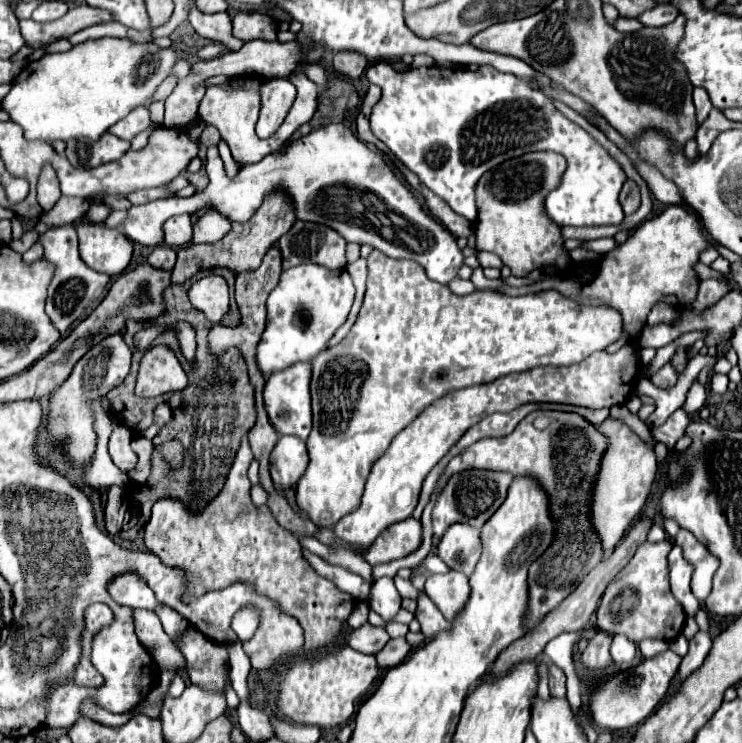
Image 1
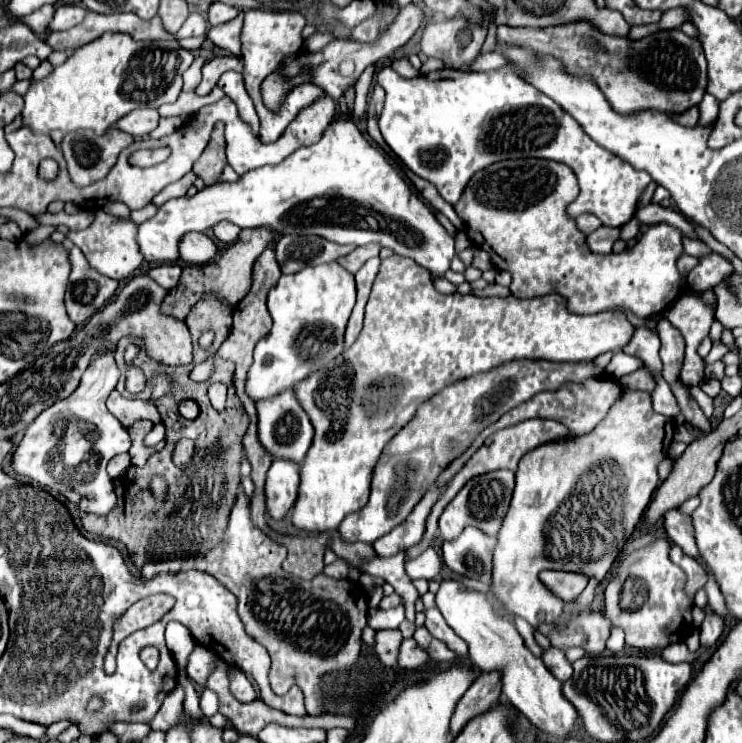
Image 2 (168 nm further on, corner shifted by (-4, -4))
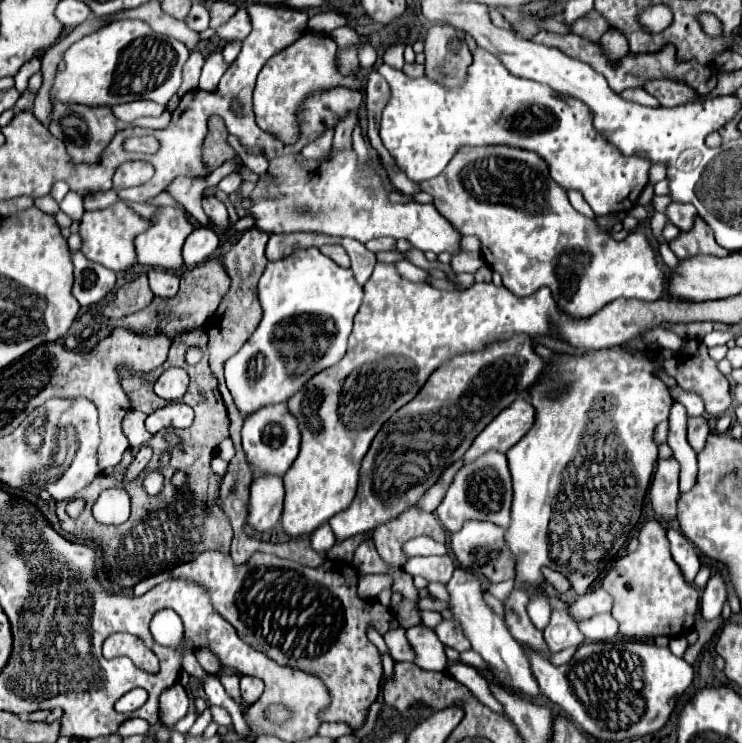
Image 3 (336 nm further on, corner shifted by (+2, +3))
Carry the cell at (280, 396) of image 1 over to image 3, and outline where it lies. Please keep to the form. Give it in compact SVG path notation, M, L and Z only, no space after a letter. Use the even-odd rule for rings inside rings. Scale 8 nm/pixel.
M285 403L265 407L263 411L255 411L255 415L249 415L245 419L243 451L245 451L247 463L251 465L255 475L281 477L295 461L295 457L299 453L299 441L301 441L301 433L297 427L297 419L287 411Z

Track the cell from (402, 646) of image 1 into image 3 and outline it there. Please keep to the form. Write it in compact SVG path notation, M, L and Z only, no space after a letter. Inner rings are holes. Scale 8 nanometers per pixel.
M417 625L407 631L409 643L415 649L415 665L427 669L427 671L443 671L447 667L447 655L445 655L445 645L435 637L435 631Z

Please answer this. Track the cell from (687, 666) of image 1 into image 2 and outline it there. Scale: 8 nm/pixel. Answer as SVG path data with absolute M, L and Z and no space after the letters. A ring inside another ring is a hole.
M709 612L707 618L701 624L701 636L699 636L701 646L707 652L713 650L715 644L717 644L717 640L719 640L719 636L721 636L721 632L723 632L723 618L717 616L717 614L713 614L713 612Z

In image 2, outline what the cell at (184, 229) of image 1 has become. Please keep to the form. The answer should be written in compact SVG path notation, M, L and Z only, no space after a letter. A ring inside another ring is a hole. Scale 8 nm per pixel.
M189 232L179 242L179 258L187 264L205 264L213 260L217 246L201 232Z

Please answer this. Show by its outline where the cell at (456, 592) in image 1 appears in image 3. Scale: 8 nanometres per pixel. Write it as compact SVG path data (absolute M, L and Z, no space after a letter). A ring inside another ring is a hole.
M457 567L451 581L449 581L449 585L447 585L447 591L451 595L449 603L451 603L451 613L453 613L455 621L461 623L465 635L469 637L469 641L473 645L473 651L477 651L491 665L491 673L503 685L507 685L507 687L511 687L511 689L515 689L523 695L531 695L531 697L541 695L537 679L531 673L531 667L529 667L529 661L523 653L521 643L511 637L511 633L507 631L507 627L503 623L503 617L495 615L485 605L485 601L481 597L481 581L477 579L477 575L473 575L471 571L467 571L463 567Z

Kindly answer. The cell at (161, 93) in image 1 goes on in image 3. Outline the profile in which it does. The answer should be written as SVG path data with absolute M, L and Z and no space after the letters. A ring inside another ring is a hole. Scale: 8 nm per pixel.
M193 51L183 67L183 85L179 89L179 95L185 95L187 91L193 91L197 89L197 83L199 83L199 73L201 73L201 67L203 67L203 55L199 51Z

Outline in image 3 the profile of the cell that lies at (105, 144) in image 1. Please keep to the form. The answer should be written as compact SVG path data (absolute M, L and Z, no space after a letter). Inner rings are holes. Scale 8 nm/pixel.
M51 101L53 111L51 111L51 121L49 121L49 131L65 141L67 153L73 157L73 163L97 163L101 157L101 151L107 147L107 143L113 139L115 131L125 129L127 125L111 113L111 107L87 107L79 103L61 103L61 101Z

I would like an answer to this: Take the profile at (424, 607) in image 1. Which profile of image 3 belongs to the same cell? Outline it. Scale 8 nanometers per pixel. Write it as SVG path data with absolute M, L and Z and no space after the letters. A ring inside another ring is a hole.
M443 619L443 621L439 623L439 627L435 629L435 633L437 633L437 637L439 637L447 647L457 649L459 653L471 649L469 639L465 637L465 633L463 633L463 629L459 627L459 623L455 623L455 619Z

